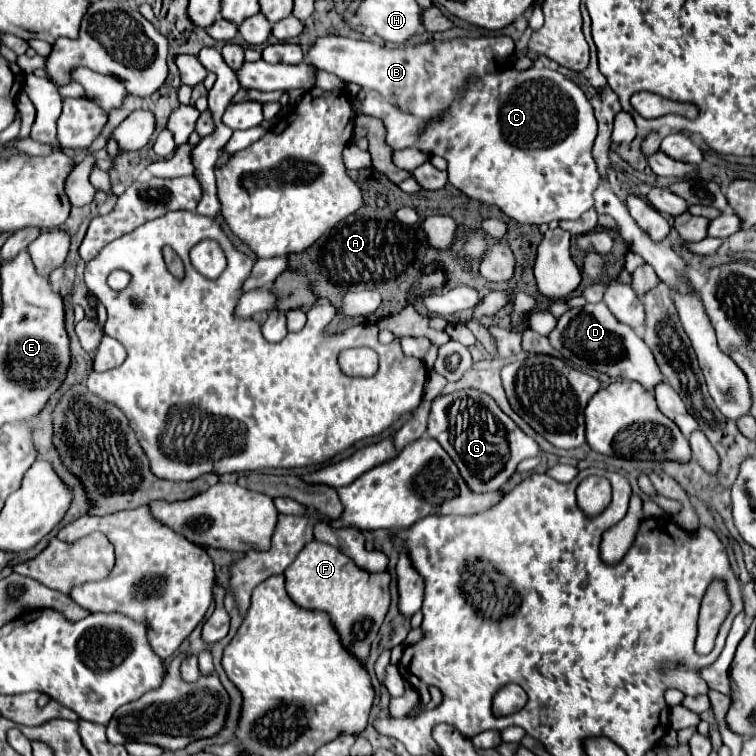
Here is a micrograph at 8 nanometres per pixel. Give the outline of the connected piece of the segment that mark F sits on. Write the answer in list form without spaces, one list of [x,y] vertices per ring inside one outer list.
[[[312,540],[300,550],[298,558],[286,568],[286,590],[298,606],[328,612],[342,638],[342,644],[358,660],[366,660],[372,642],[376,640],[378,630],[390,608],[388,572],[368,572],[356,566],[352,558],[348,558],[332,544]]]

